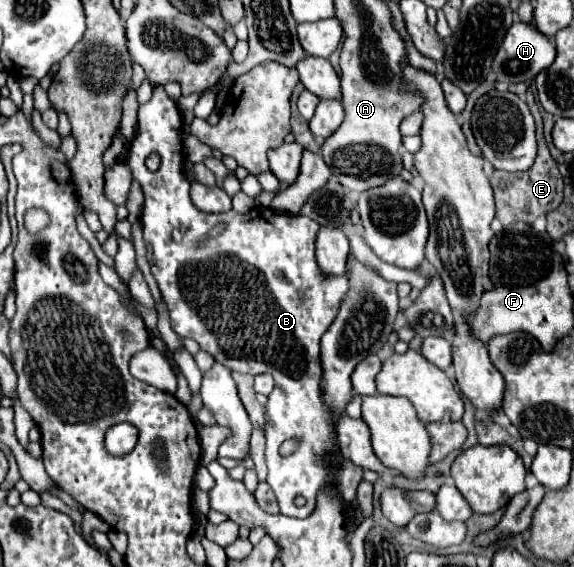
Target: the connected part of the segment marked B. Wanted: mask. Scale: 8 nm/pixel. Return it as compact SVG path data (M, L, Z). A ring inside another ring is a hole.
M155 86L151 100L139 106L139 132L131 138L129 154L125 156L125 164L129 166L133 180L141 184L141 190L145 194L145 204L141 210L143 240L151 244L153 276L159 284L159 290L163 290L163 300L171 314L171 328L179 334L179 338L193 338L201 346L201 350L209 352L215 358L215 362L225 364L233 372L269 372L275 378L275 390L271 392L271 398L267 402L267 412L273 426L265 428L265 456L269 466L267 482L277 496L281 514L293 518L309 516L315 508L317 490L325 484L325 480L333 480L339 488L341 498L347 500L347 504L353 504L355 524L359 524L361 512L355 502L355 490L361 482L363 470L341 458L341 470L335 476L329 476L323 456L329 450L337 450L337 446L331 426L331 412L323 406L319 396L319 340L333 322L333 316L337 316L341 296L347 292L347 276L343 274L329 278L319 274L319 266L315 262L315 238L319 234L319 224L305 216L281 216L271 208L253 208L247 214L237 214L233 210L221 214L205 214L197 210L189 198L181 126L183 120L177 104L167 96L163 86ZM149 154L159 154L159 172L147 170L145 158ZM217 222L225 222L227 228L221 236L209 238L209 230ZM289 438L299 442L297 450L291 456L279 456L279 446ZM295 496L303 496L307 500L305 506L295 506Z

